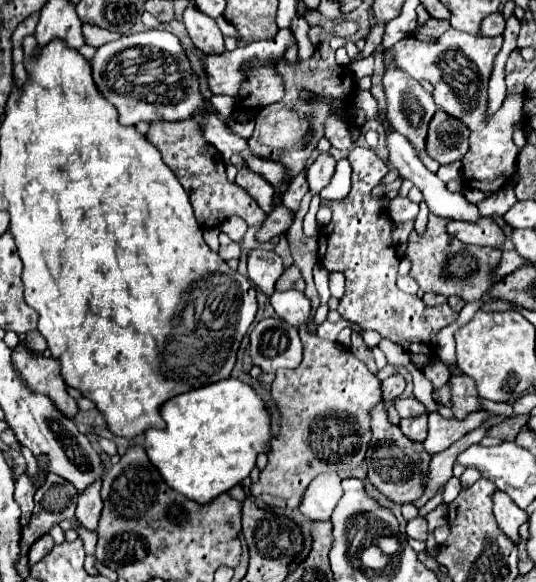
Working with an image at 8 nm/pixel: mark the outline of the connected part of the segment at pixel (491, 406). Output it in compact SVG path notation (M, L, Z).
M480 398L480 403L484 407L484 409L489 411L490 413L500 414L501 416L504 417L511 417L514 415L512 405L509 403L508 404L504 402L498 403L483 398Z

